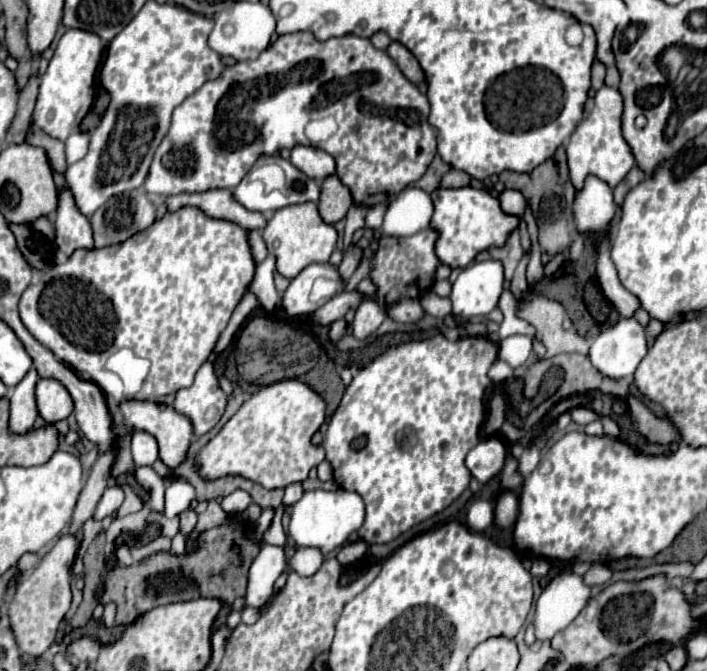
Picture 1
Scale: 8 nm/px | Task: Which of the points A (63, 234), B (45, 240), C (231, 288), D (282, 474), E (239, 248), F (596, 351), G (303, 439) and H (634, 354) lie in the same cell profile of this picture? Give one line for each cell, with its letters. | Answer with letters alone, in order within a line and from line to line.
A
B
C E
D G
F H

